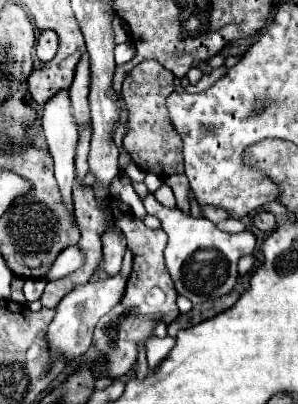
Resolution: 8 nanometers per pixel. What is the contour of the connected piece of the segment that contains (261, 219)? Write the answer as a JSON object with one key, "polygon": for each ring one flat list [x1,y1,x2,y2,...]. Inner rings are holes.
{"polygon":[[257,213,255,215,255,225,257,225,257,229,261,229,265,233,271,233,271,231,277,229,277,221,275,221,273,213]]}

